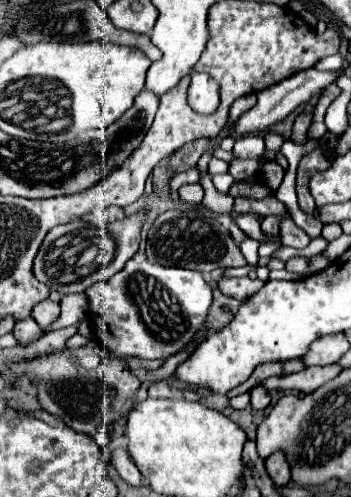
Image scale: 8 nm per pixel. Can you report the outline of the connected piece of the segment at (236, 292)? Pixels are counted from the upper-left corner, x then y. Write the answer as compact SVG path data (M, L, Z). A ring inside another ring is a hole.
M240 277L240 279L220 279L218 281L218 289L228 295L234 297L238 301L254 295L264 283L260 279L250 279L250 277Z

